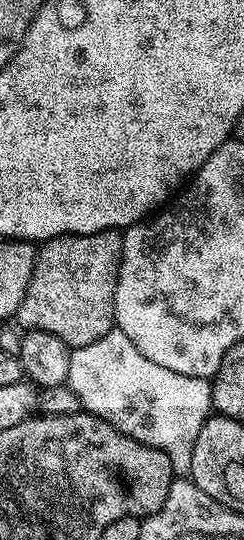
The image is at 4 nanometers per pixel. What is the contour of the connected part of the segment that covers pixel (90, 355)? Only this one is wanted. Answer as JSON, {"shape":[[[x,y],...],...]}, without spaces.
{"shape":[[[113,328],[106,336],[94,340],[94,344],[78,346],[72,350],[66,384],[72,389],[74,396],[78,396],[81,407],[87,413],[106,420],[114,428],[142,444],[166,452],[173,475],[184,476],[191,471],[194,440],[198,440],[202,424],[213,413],[212,384],[209,379],[182,376],[182,372],[170,372],[170,368],[162,368],[162,364],[146,360],[146,356],[142,356],[142,352],[138,352],[138,348],[130,344],[121,330]]]}

